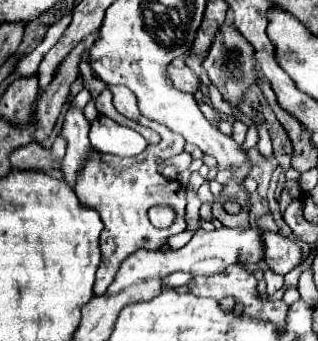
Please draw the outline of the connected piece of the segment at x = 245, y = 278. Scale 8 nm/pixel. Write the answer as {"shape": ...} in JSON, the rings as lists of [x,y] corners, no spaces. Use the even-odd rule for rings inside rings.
{"shape":[[[230,265],[222,275],[212,277],[194,277],[188,287],[192,293],[200,297],[212,297],[212,299],[224,299],[234,297],[244,305],[244,313],[252,317],[270,317],[274,323],[282,325],[288,305],[284,301],[272,301],[266,303],[256,293],[256,279],[252,273],[244,271],[242,265]]]}

